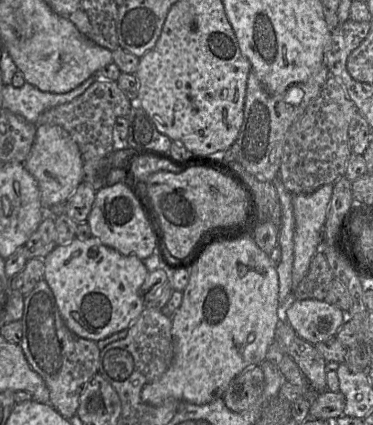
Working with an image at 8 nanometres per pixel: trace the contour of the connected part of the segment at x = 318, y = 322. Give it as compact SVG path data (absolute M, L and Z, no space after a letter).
M295 300L286 310L285 320L296 334L315 345L337 334L346 312L323 300Z

